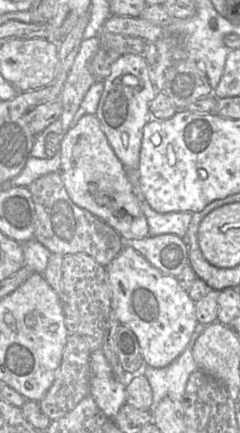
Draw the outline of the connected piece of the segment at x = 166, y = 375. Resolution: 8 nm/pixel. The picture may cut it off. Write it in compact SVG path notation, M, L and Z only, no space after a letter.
M200 322L196 324L187 347L168 366L162 368L146 366L144 375L150 383L154 405L166 397L183 402L189 376L198 369L192 350L206 326Z

